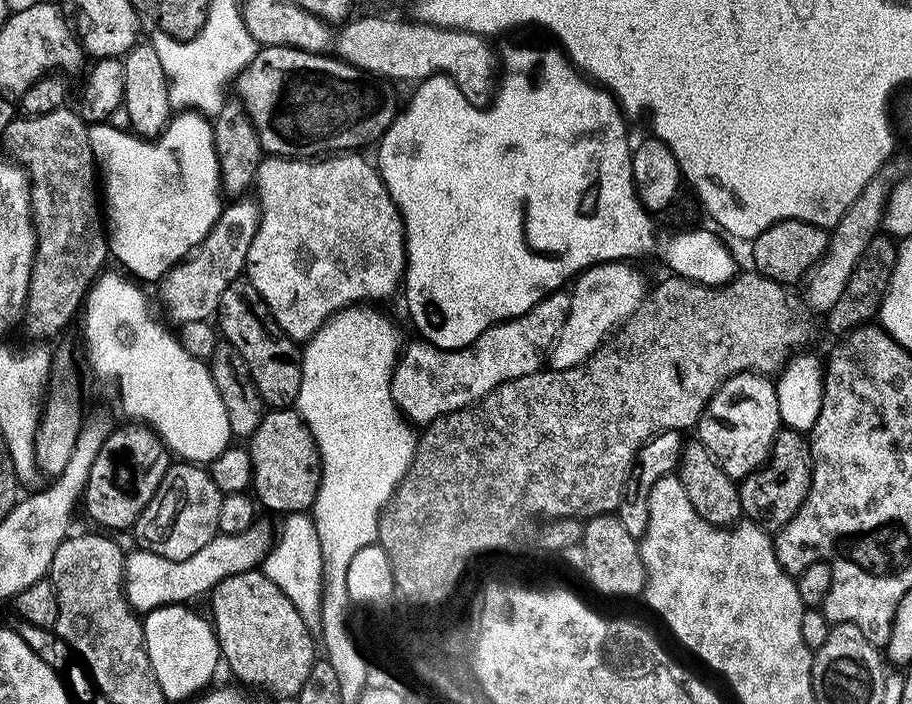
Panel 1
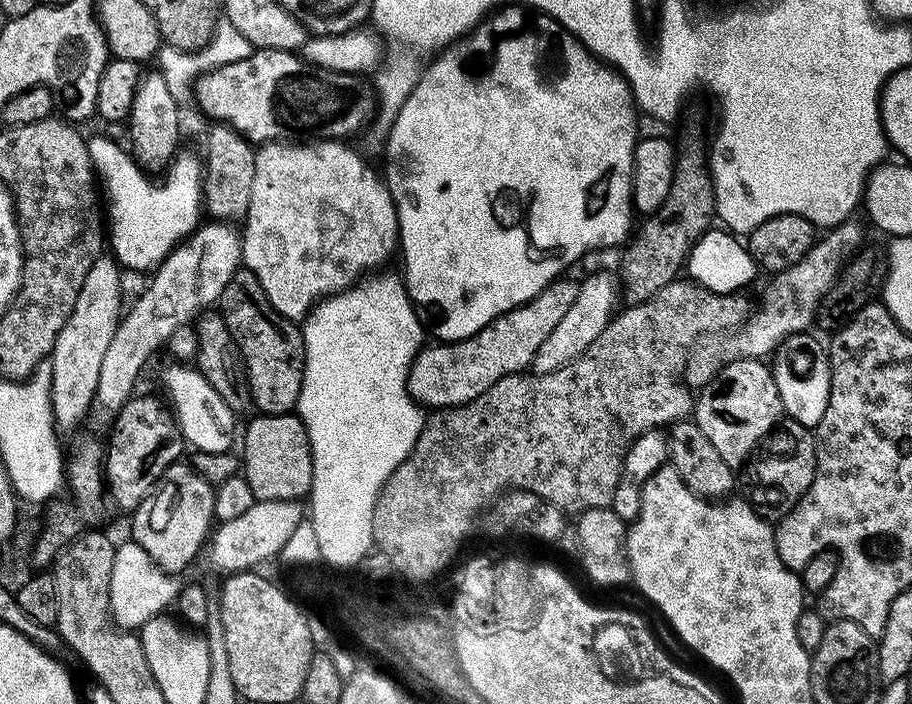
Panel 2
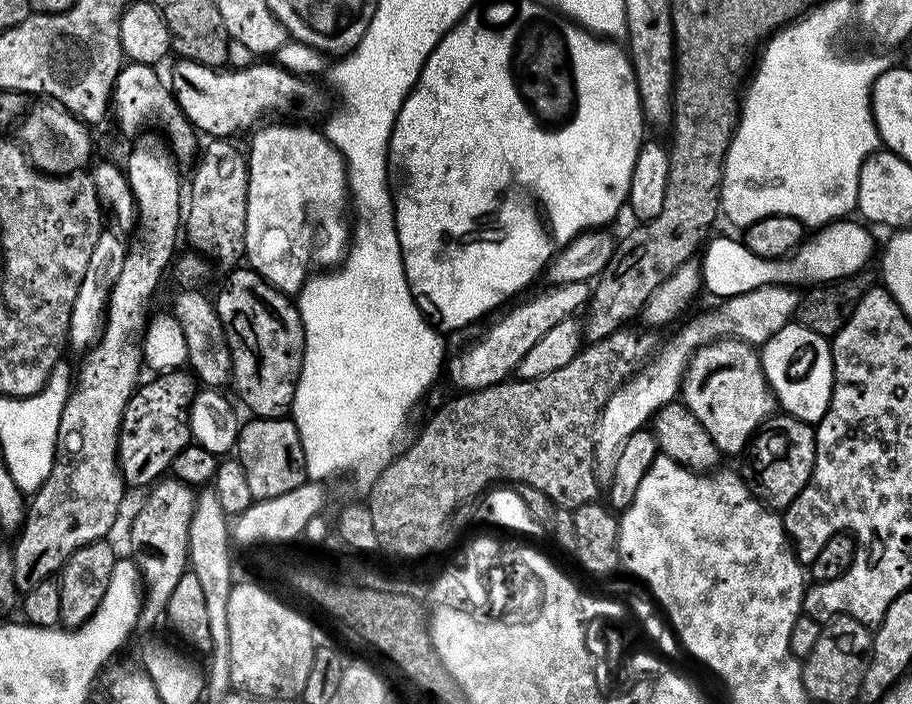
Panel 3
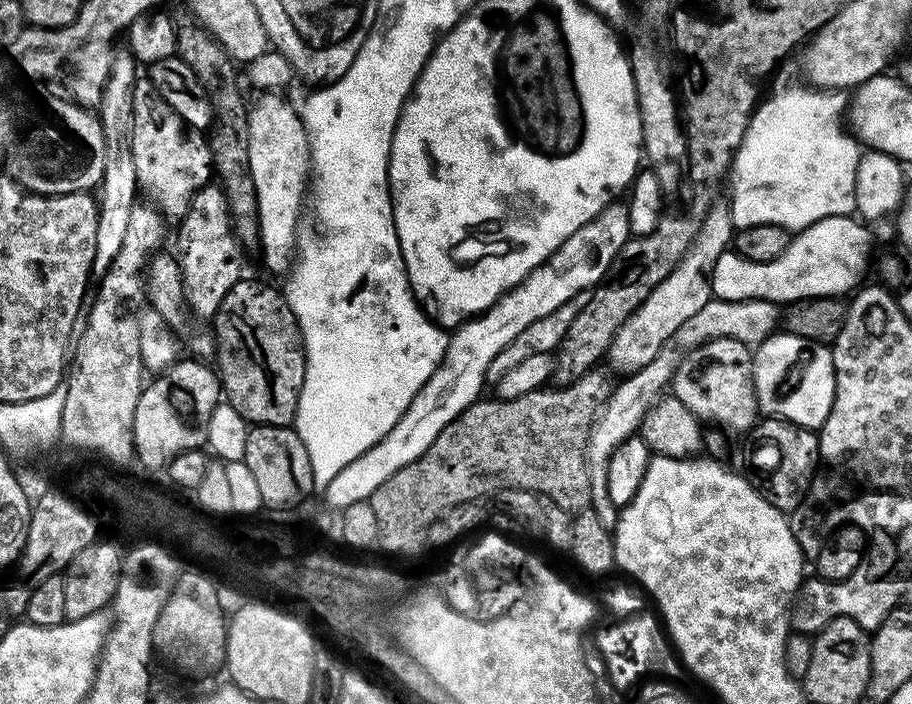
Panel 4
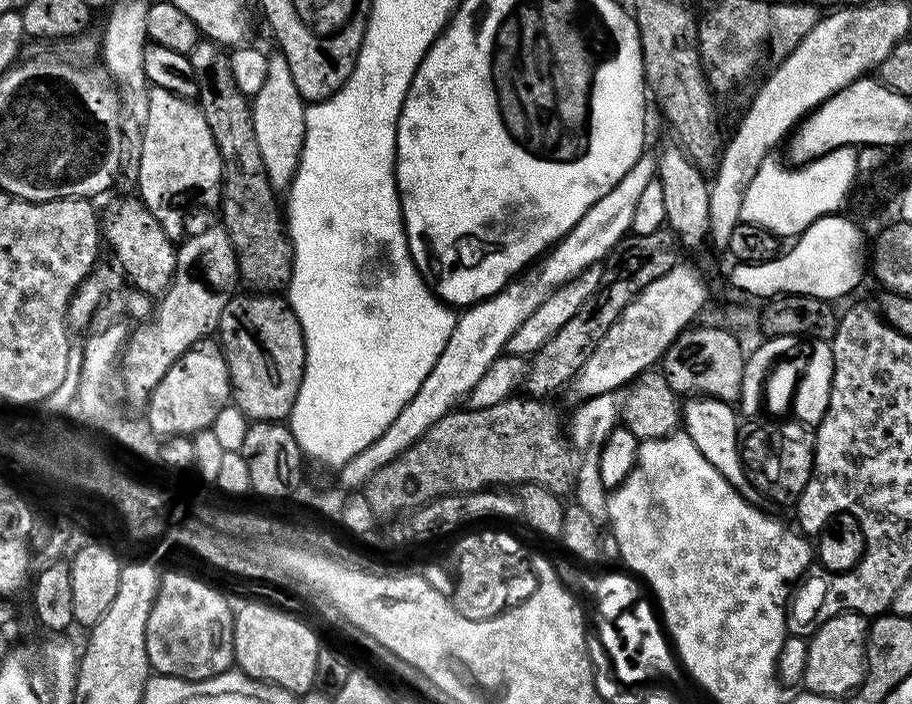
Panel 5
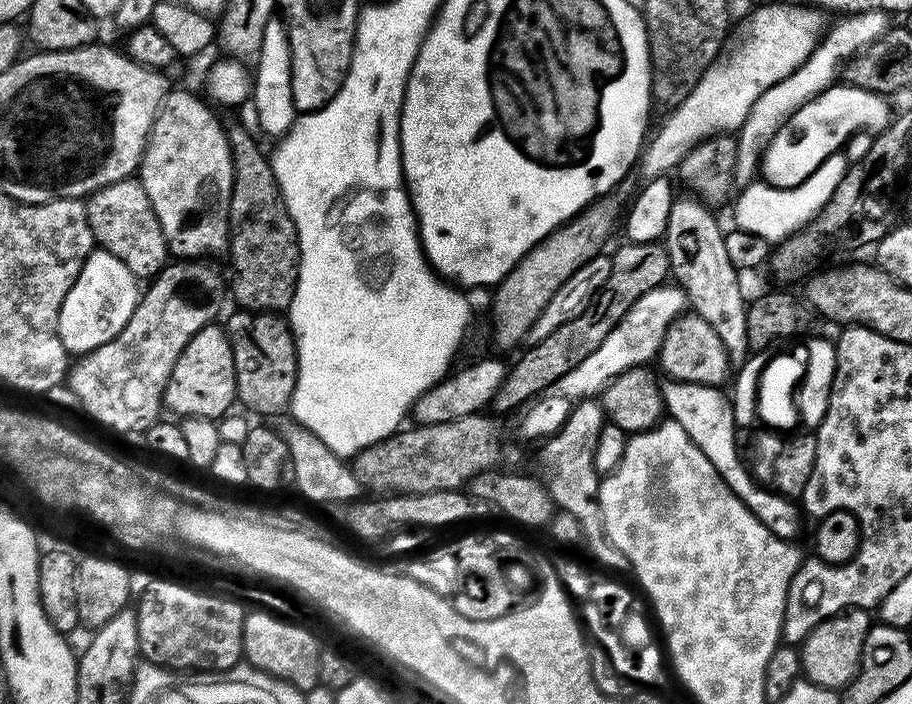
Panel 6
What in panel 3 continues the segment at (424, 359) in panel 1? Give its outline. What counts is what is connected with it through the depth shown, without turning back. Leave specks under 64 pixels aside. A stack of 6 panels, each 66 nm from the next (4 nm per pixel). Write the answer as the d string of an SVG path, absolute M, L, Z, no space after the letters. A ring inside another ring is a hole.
M585 282L563 284L555 287L552 290L554 292L516 307L502 322L490 329L480 342L464 353L459 361L449 361L451 378L466 392L503 383L510 376L508 374L513 375L519 369L540 338L564 319L573 317L578 308L583 309L591 301L591 289L591 285Z

